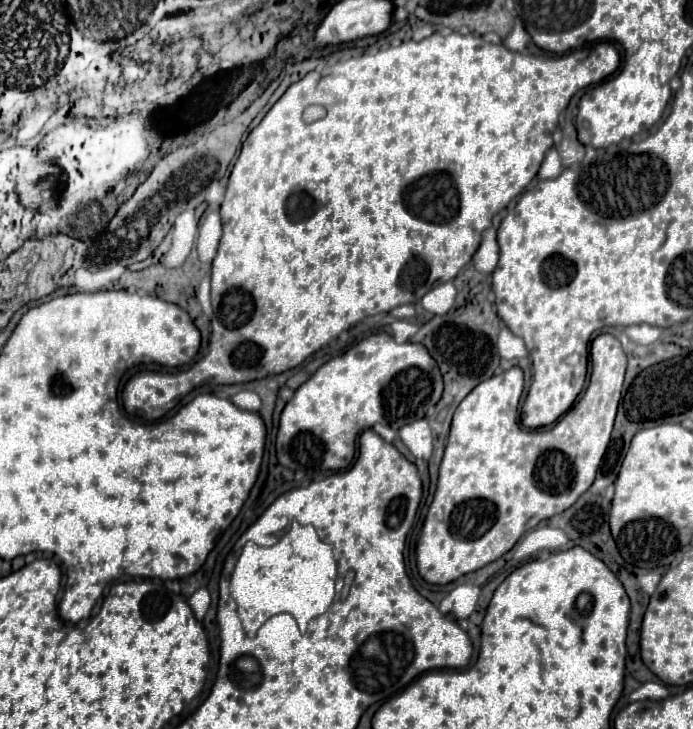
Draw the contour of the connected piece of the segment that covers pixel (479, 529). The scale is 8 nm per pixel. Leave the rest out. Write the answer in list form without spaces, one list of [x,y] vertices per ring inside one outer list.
[[[600,334],[592,340],[592,348],[590,348],[590,354],[592,354],[592,374],[590,374],[590,384],[586,388],[586,392],[582,394],[582,398],[550,428],[550,430],[536,430],[530,434],[530,430],[522,430],[520,424],[518,424],[518,408],[519,400],[524,390],[524,376],[522,376],[522,370],[520,368],[510,368],[498,376],[492,376],[484,382],[480,382],[476,388],[474,388],[463,400],[460,402],[460,408],[456,408],[452,418],[452,430],[450,430],[450,438],[448,438],[448,444],[446,444],[446,450],[444,450],[444,458],[440,462],[440,476],[438,476],[438,486],[436,486],[436,494],[434,494],[434,500],[430,504],[430,510],[428,510],[428,516],[424,520],[424,526],[422,526],[422,532],[420,532],[420,542],[418,542],[418,548],[416,548],[416,560],[418,560],[418,572],[420,576],[430,582],[430,584],[450,584],[454,580],[458,580],[460,576],[468,574],[468,572],[476,572],[480,570],[482,566],[498,560],[500,556],[504,556],[516,542],[518,538],[526,532],[526,530],[532,530],[536,524],[540,524],[542,520],[550,520],[552,516],[568,510],[594,482],[594,476],[596,476],[596,470],[604,458],[604,452],[608,448],[608,442],[610,442],[610,432],[612,432],[612,426],[614,426],[616,418],[616,408],[618,408],[620,400],[622,398],[622,388],[624,382],[624,372],[626,372],[626,354],[620,346],[620,342],[612,336],[612,334]]]

